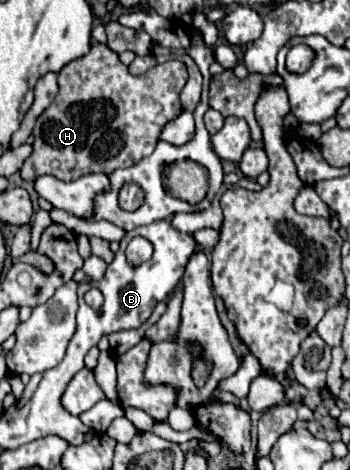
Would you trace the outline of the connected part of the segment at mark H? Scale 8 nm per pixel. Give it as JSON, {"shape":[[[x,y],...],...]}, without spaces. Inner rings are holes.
{"shape":[[[92,43],[88,55],[74,59],[58,71],[60,91],[34,125],[34,153],[24,161],[24,181],[54,175],[74,181],[88,173],[110,175],[148,157],[166,123],[182,111],[180,91],[188,81],[182,61],[166,61],[142,75],[132,75],[118,55],[102,43]]]}

